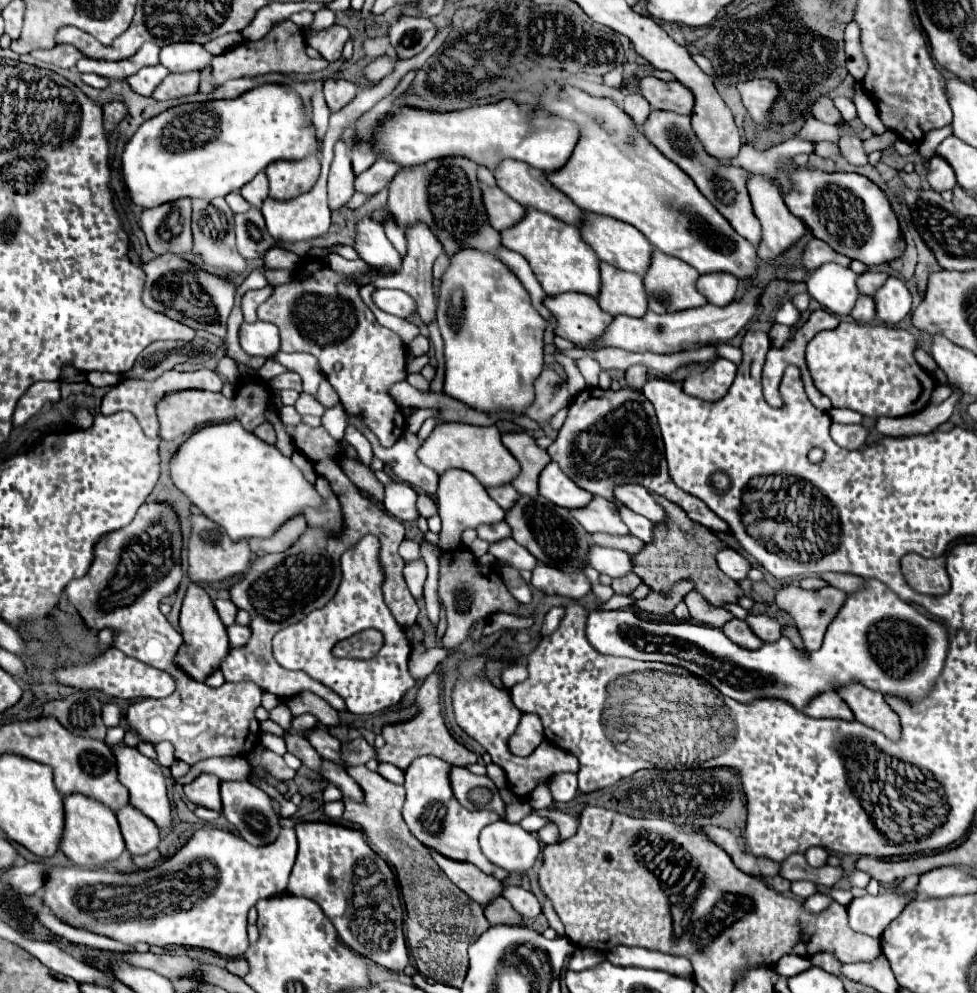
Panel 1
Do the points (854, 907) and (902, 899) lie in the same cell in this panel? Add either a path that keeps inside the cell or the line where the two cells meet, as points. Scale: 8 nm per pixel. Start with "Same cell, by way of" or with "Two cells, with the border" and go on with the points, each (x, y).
Same cell, by way of (878, 906)

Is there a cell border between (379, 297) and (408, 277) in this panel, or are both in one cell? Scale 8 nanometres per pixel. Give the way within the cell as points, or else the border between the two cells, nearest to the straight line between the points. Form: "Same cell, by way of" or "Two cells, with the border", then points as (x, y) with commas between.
Two cells, with the border (378, 289), (395, 289), (406, 292), (417, 303), (417, 311)

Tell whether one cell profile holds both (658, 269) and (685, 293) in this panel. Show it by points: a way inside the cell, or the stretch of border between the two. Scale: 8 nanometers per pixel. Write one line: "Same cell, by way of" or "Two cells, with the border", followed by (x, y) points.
Same cell, by way of (666, 287)

